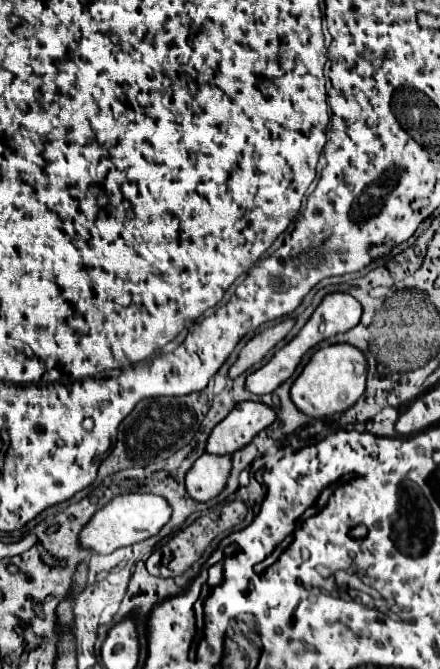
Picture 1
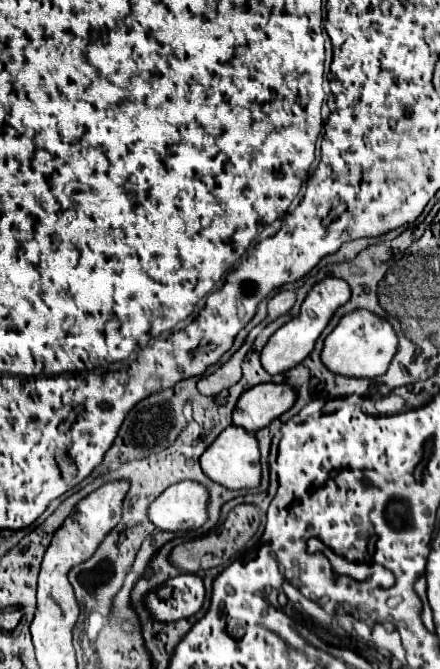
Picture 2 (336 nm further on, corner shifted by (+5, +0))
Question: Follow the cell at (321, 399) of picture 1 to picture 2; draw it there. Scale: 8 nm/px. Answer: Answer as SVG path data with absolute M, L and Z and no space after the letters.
M358 308L348 312L332 330L332 334L324 340L322 362L334 374L354 378L374 378L382 376L388 370L396 350L398 350L398 334L392 328L392 324L388 320L382 320L370 310Z

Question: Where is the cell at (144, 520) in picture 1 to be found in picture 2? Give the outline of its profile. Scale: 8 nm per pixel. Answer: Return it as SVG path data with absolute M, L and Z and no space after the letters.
M182 480L150 504L148 516L160 530L196 530L208 520L208 490L196 480Z

